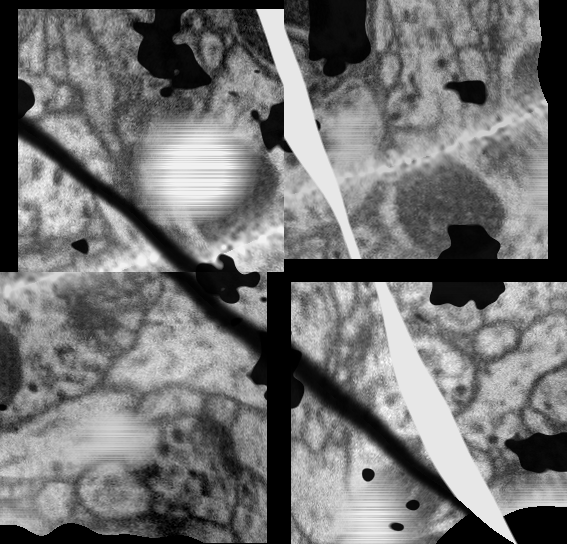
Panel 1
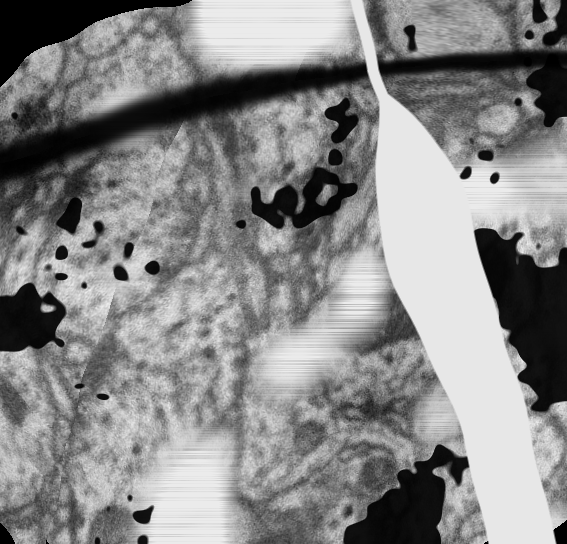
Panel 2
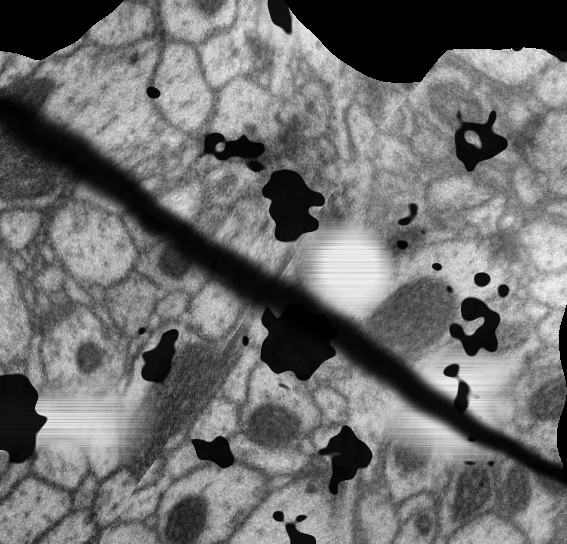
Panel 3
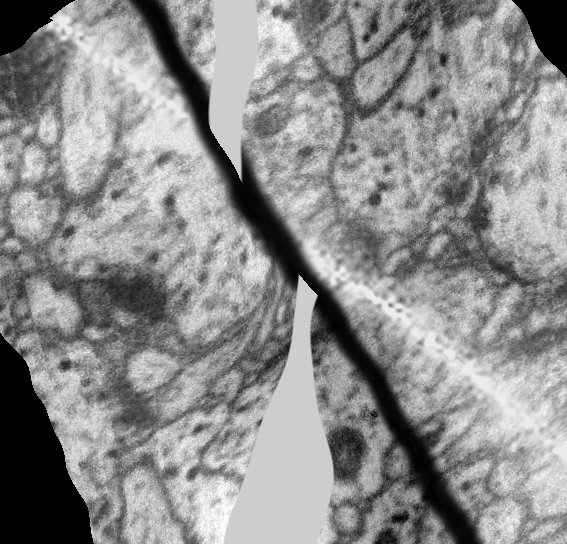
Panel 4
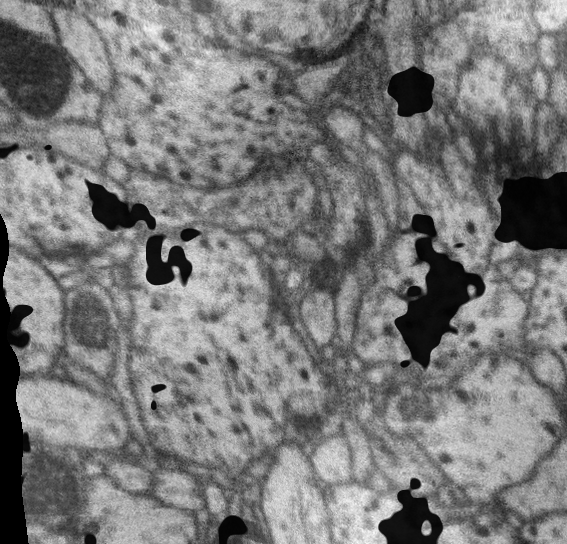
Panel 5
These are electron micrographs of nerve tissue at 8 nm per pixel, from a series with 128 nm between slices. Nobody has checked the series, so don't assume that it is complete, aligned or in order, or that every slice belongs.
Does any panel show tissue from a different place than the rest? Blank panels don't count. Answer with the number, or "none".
3

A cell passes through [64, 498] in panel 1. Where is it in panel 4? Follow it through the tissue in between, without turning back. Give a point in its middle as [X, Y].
[52, 309]

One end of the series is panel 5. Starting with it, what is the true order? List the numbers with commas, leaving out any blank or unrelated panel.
5, 4, 2, 1

